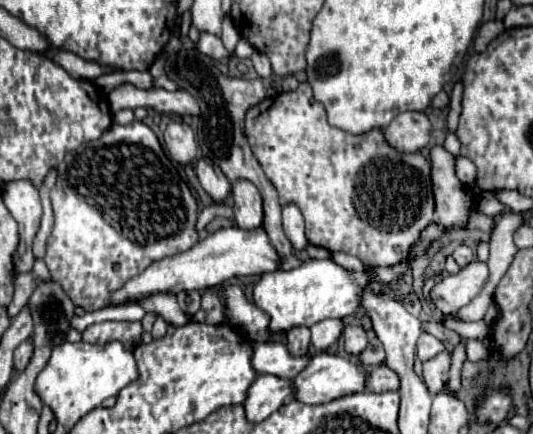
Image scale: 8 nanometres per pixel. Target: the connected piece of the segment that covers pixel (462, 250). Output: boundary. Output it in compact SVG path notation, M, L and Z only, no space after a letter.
M460 245L454 253L452 253L452 257L456 259L456 263L460 265L460 267L464 267L464 265L468 265L470 261L474 261L476 257L474 257L474 253L472 253L472 249L468 249L466 245Z

